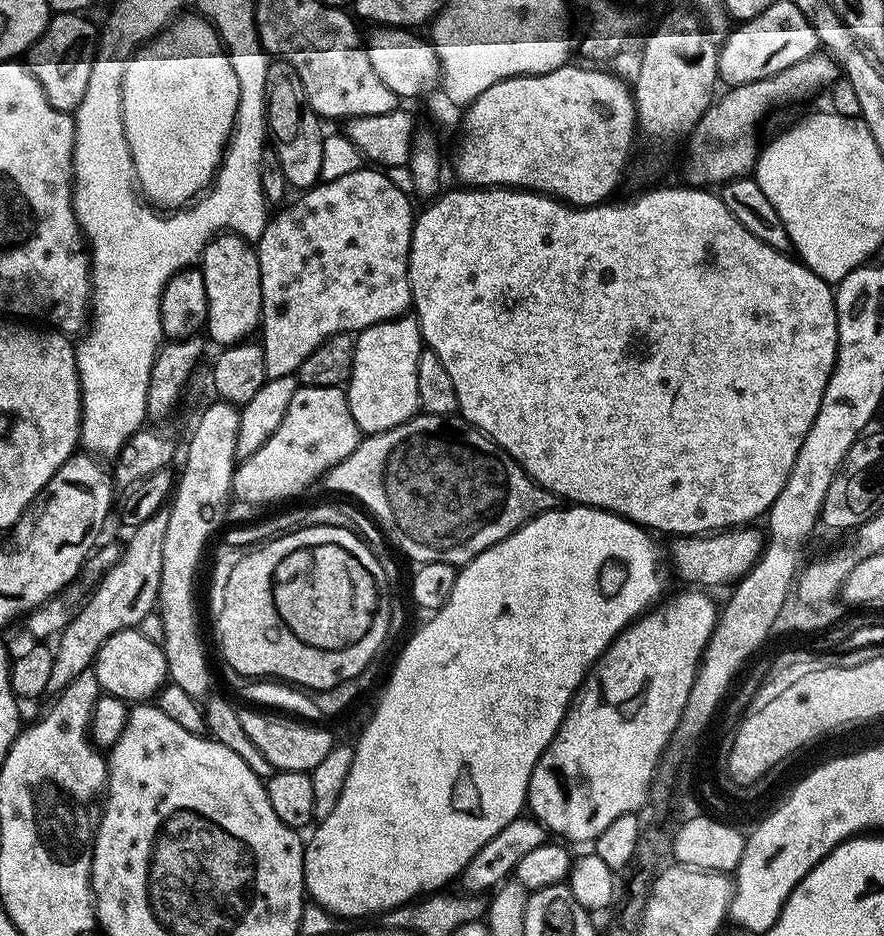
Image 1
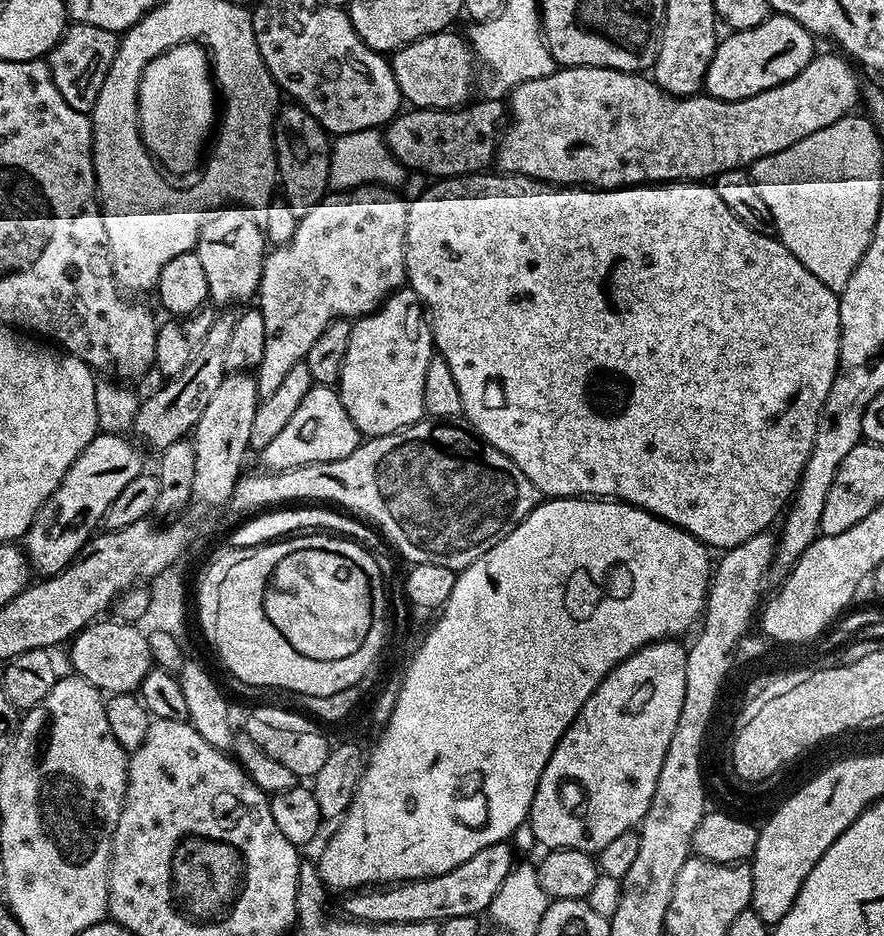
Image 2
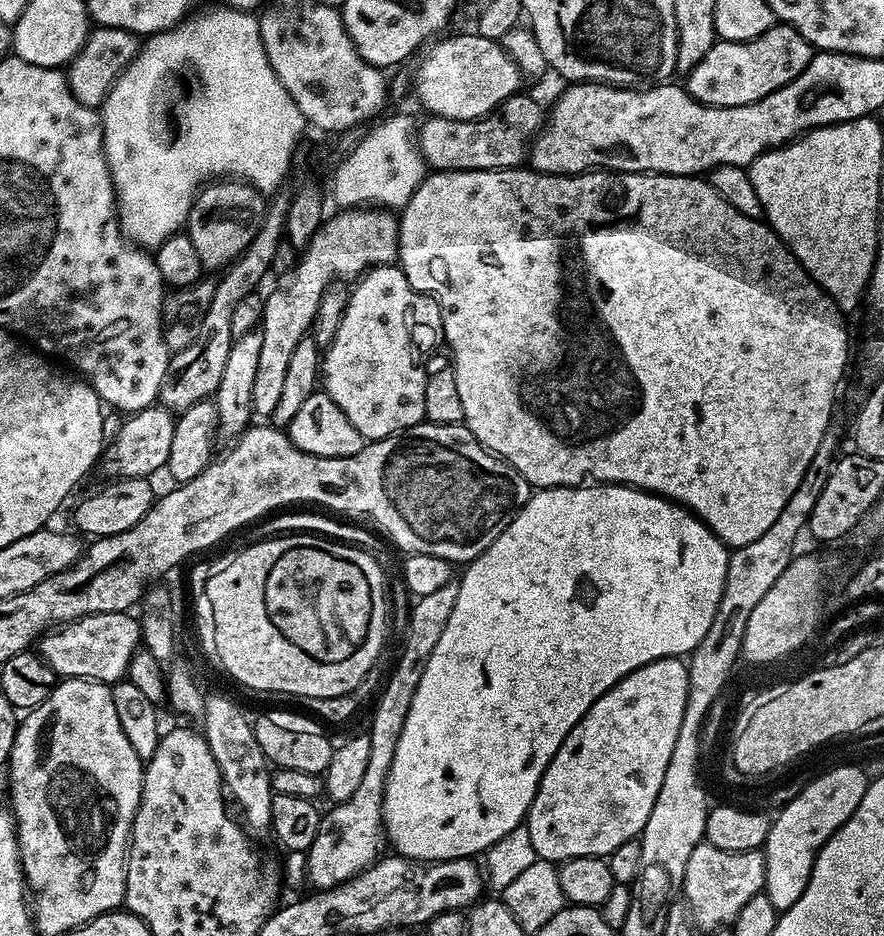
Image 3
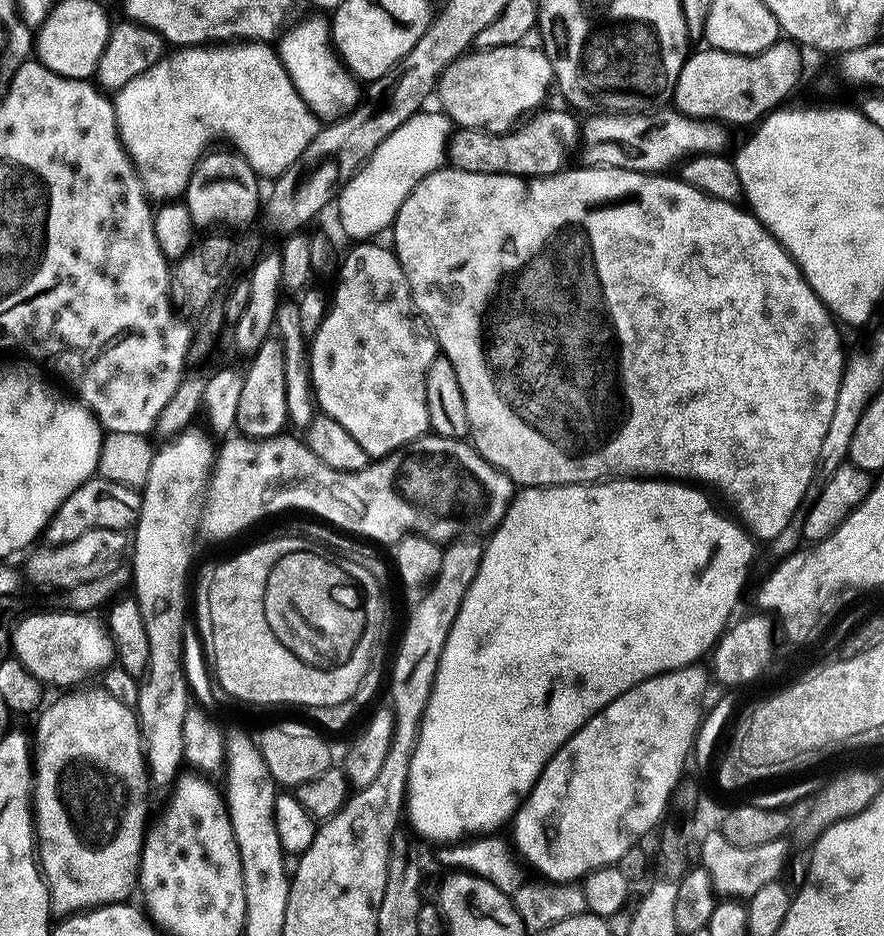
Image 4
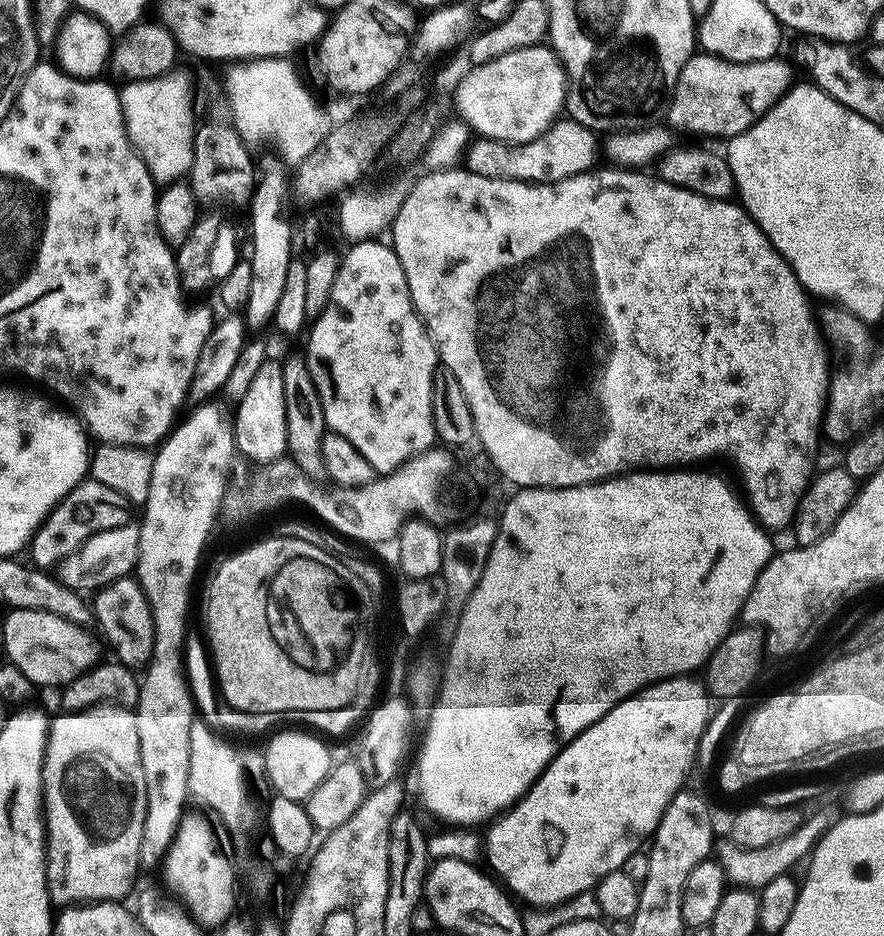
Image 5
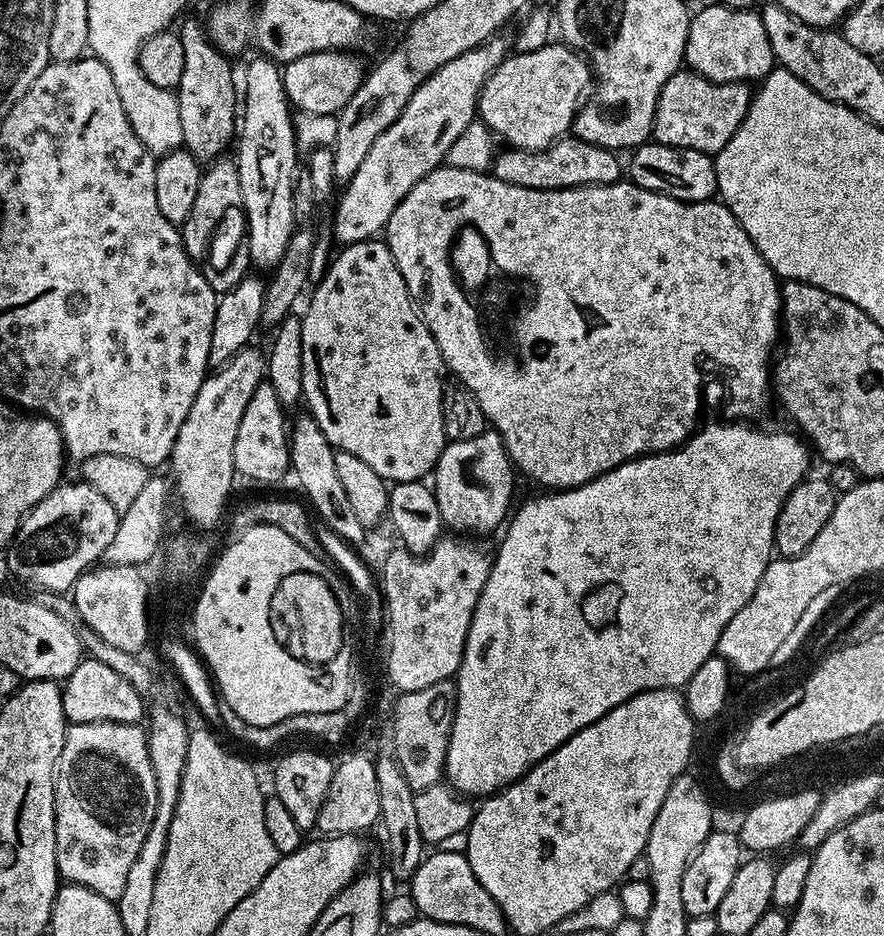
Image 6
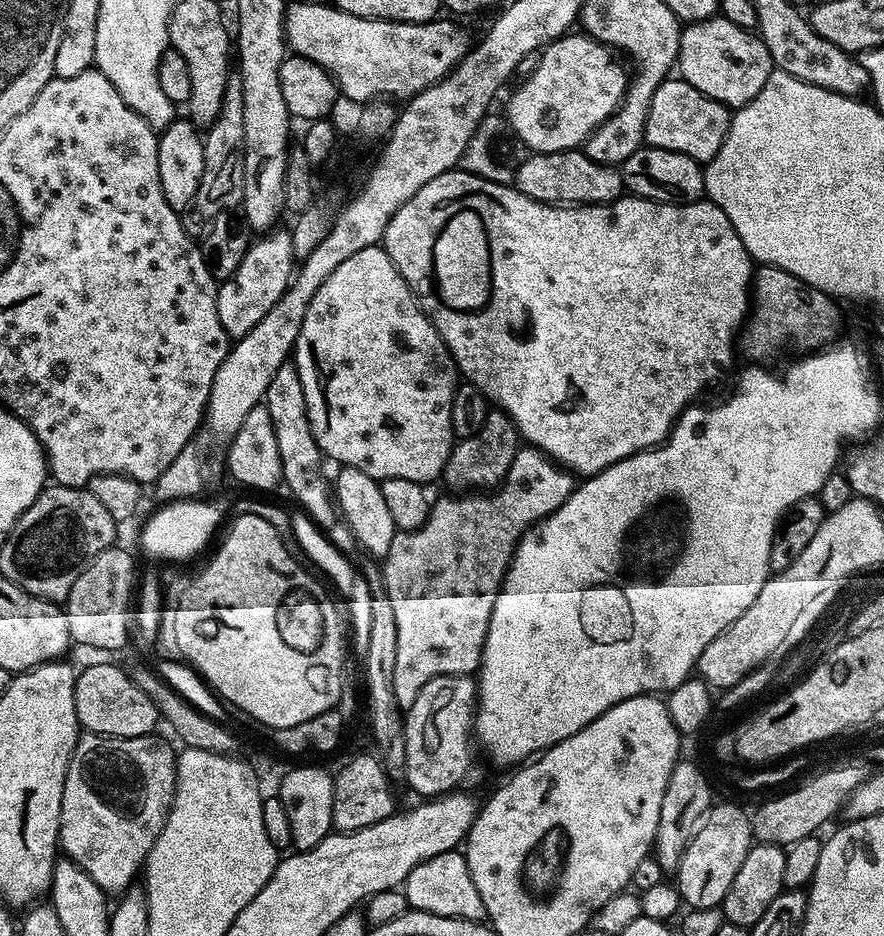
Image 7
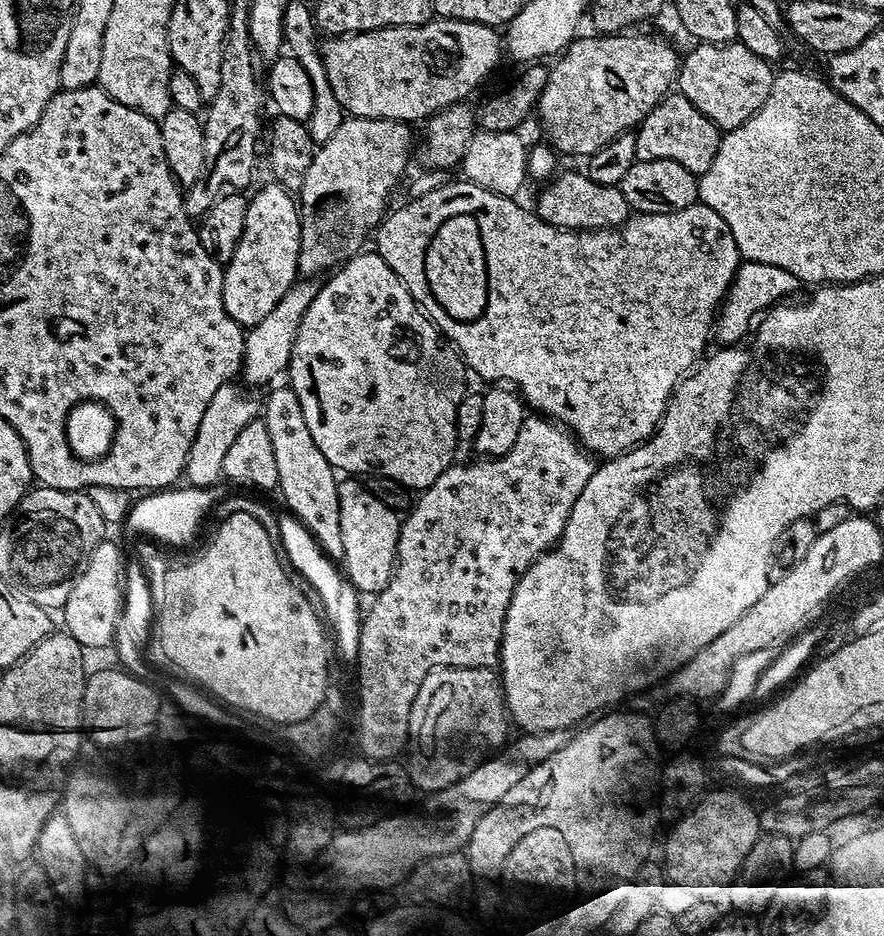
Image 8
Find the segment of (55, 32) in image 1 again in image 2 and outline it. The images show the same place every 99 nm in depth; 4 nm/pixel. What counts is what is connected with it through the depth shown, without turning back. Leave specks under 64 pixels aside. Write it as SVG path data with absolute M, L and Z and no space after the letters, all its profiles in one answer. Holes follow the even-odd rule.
M75 22L65 27L63 36L48 53L46 63L54 86L58 86L62 98L74 110L91 113L98 98L98 90L102 88L104 75L110 70L110 62L114 62L116 57L117 47L117 33L110 30Z

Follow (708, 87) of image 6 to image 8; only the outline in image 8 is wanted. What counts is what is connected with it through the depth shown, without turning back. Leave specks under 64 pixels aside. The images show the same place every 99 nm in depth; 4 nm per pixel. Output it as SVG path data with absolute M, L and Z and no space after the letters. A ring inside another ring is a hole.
M669 94L664 99L659 100L645 120L640 121L635 137L637 160L673 160L686 166L686 170L690 170L699 178L703 176L706 170L710 170L710 166L718 154L722 132L714 122L710 122L710 118L706 118L706 114L702 114L692 105L690 98L679 94Z

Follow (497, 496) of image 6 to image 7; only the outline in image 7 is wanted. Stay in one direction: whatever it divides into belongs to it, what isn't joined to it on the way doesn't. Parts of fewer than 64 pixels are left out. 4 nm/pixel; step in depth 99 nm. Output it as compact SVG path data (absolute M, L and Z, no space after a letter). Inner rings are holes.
M489 410L486 422L482 422L482 430L478 434L463 437L459 442L453 443L452 453L444 467L443 483L448 483L452 490L492 490L504 483L504 476L510 470L518 451L518 433L516 423L505 412Z

